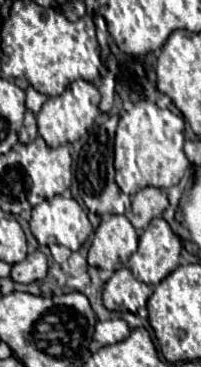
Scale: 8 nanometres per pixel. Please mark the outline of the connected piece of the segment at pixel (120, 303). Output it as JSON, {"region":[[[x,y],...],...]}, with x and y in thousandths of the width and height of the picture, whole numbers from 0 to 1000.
{"region":[[[607,728],[537,760],[507,809],[537,845],[672,856],[697,837],[726,837],[746,804],[756,782],[687,766],[627,728]]]}

